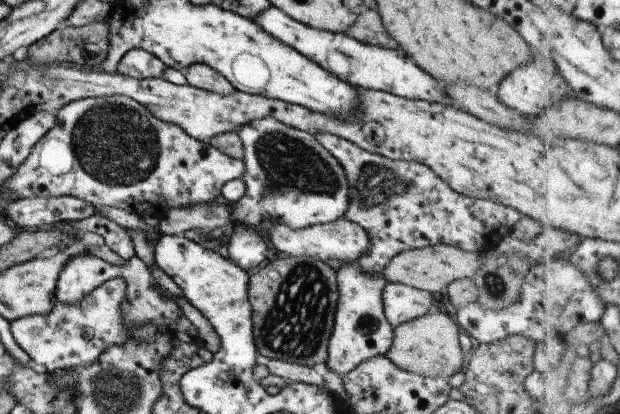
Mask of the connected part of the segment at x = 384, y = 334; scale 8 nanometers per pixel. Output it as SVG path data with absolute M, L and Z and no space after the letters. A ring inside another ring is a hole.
M346 263L346 266L340 266L336 271L339 289L338 308L333 334L327 348L328 358L324 364L341 376L352 372L358 364L370 358L386 355L394 339L395 328L388 323L382 304L386 278L382 273L370 274L362 268L353 266L354 264Z

